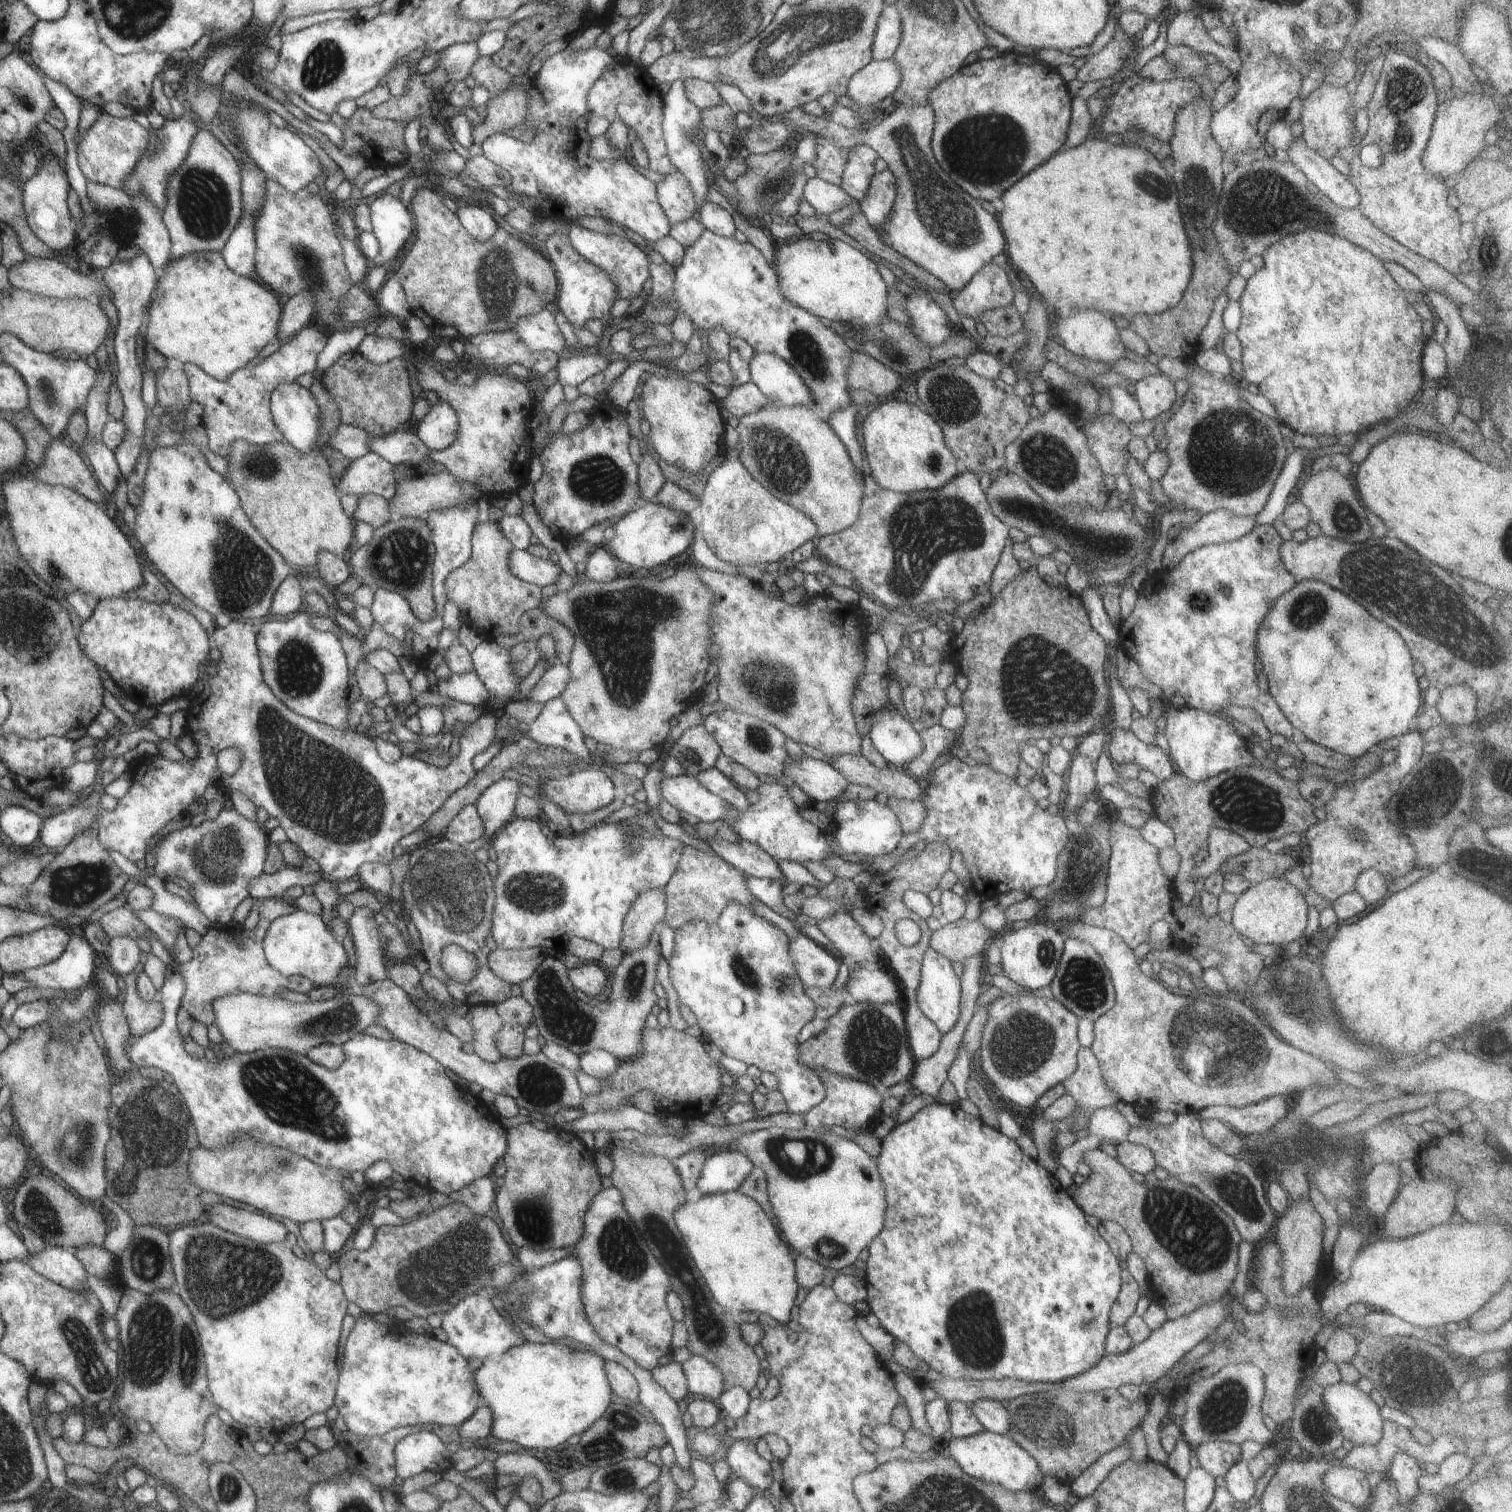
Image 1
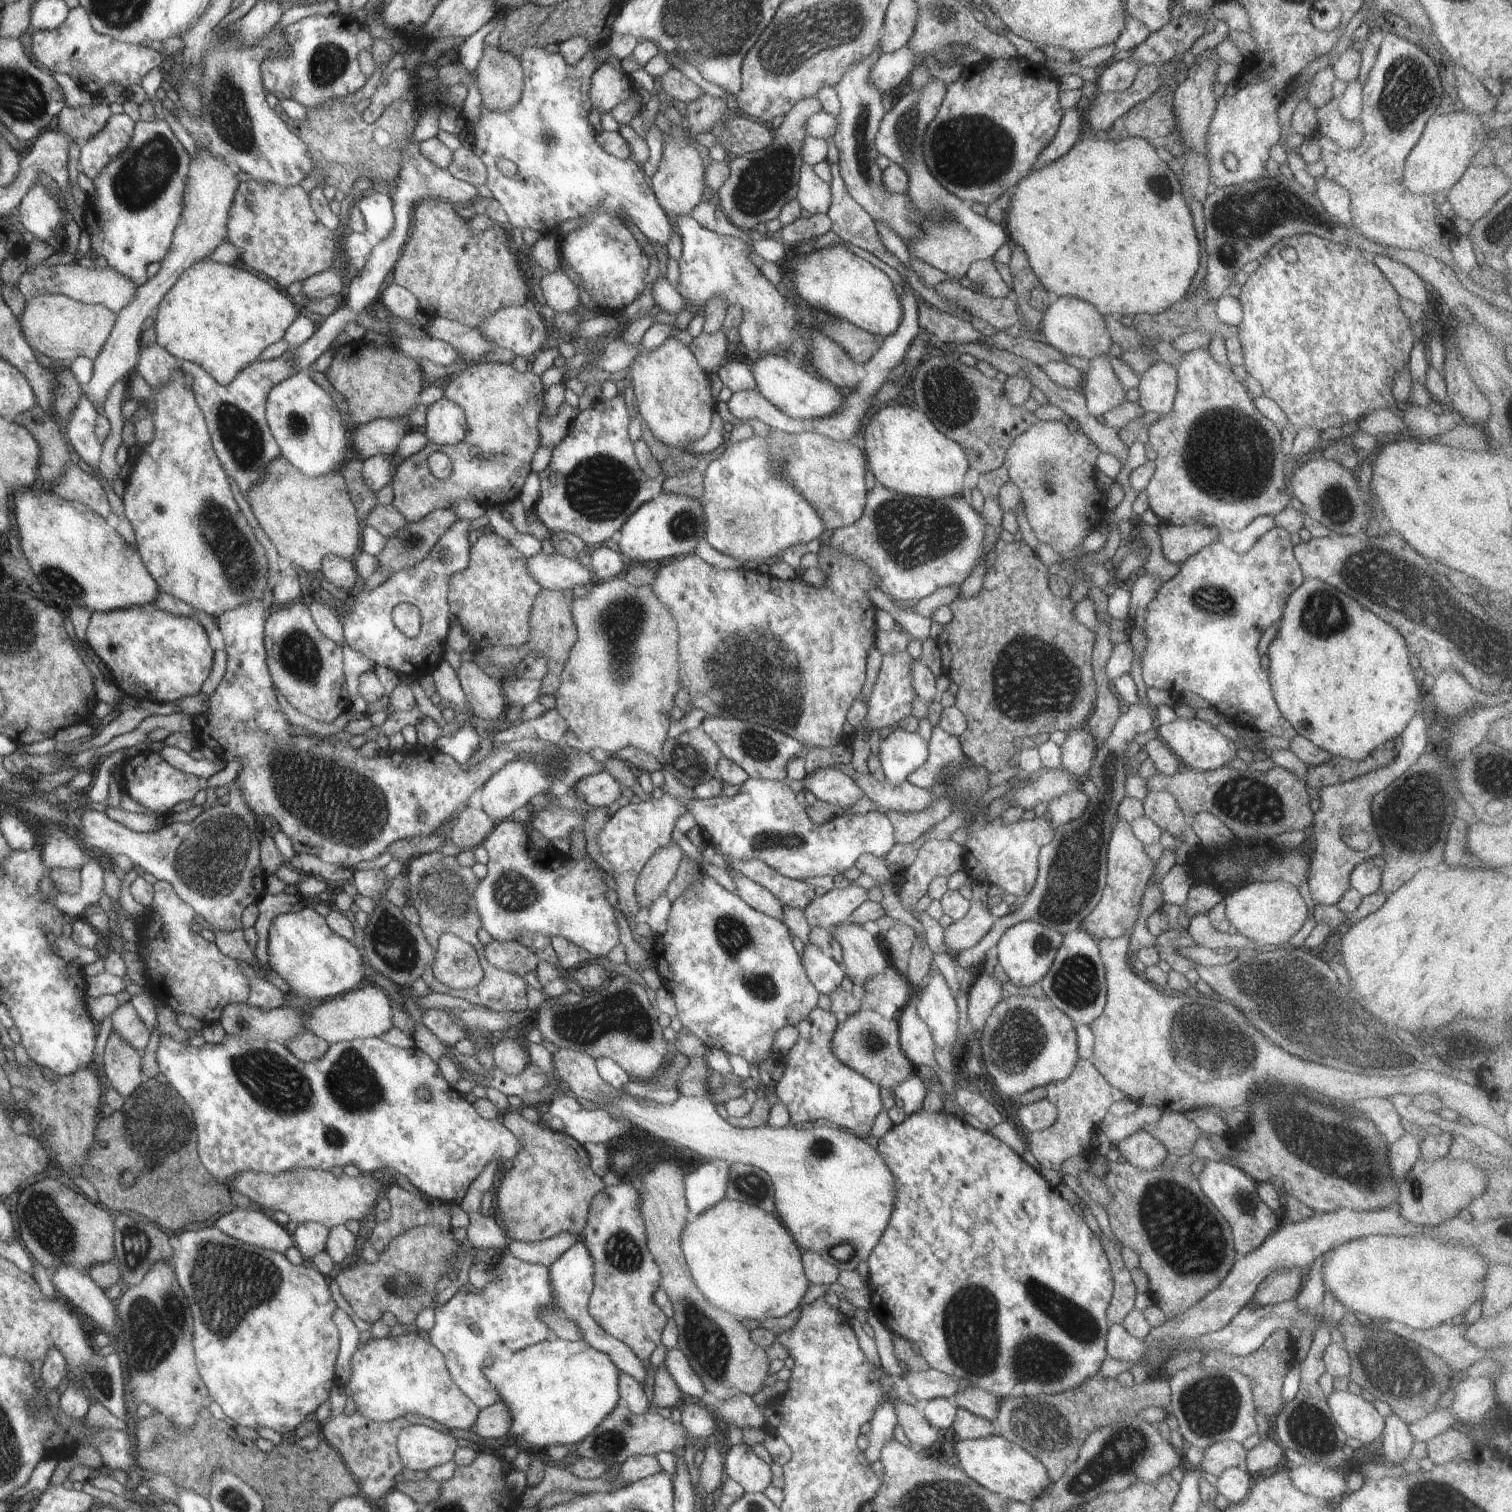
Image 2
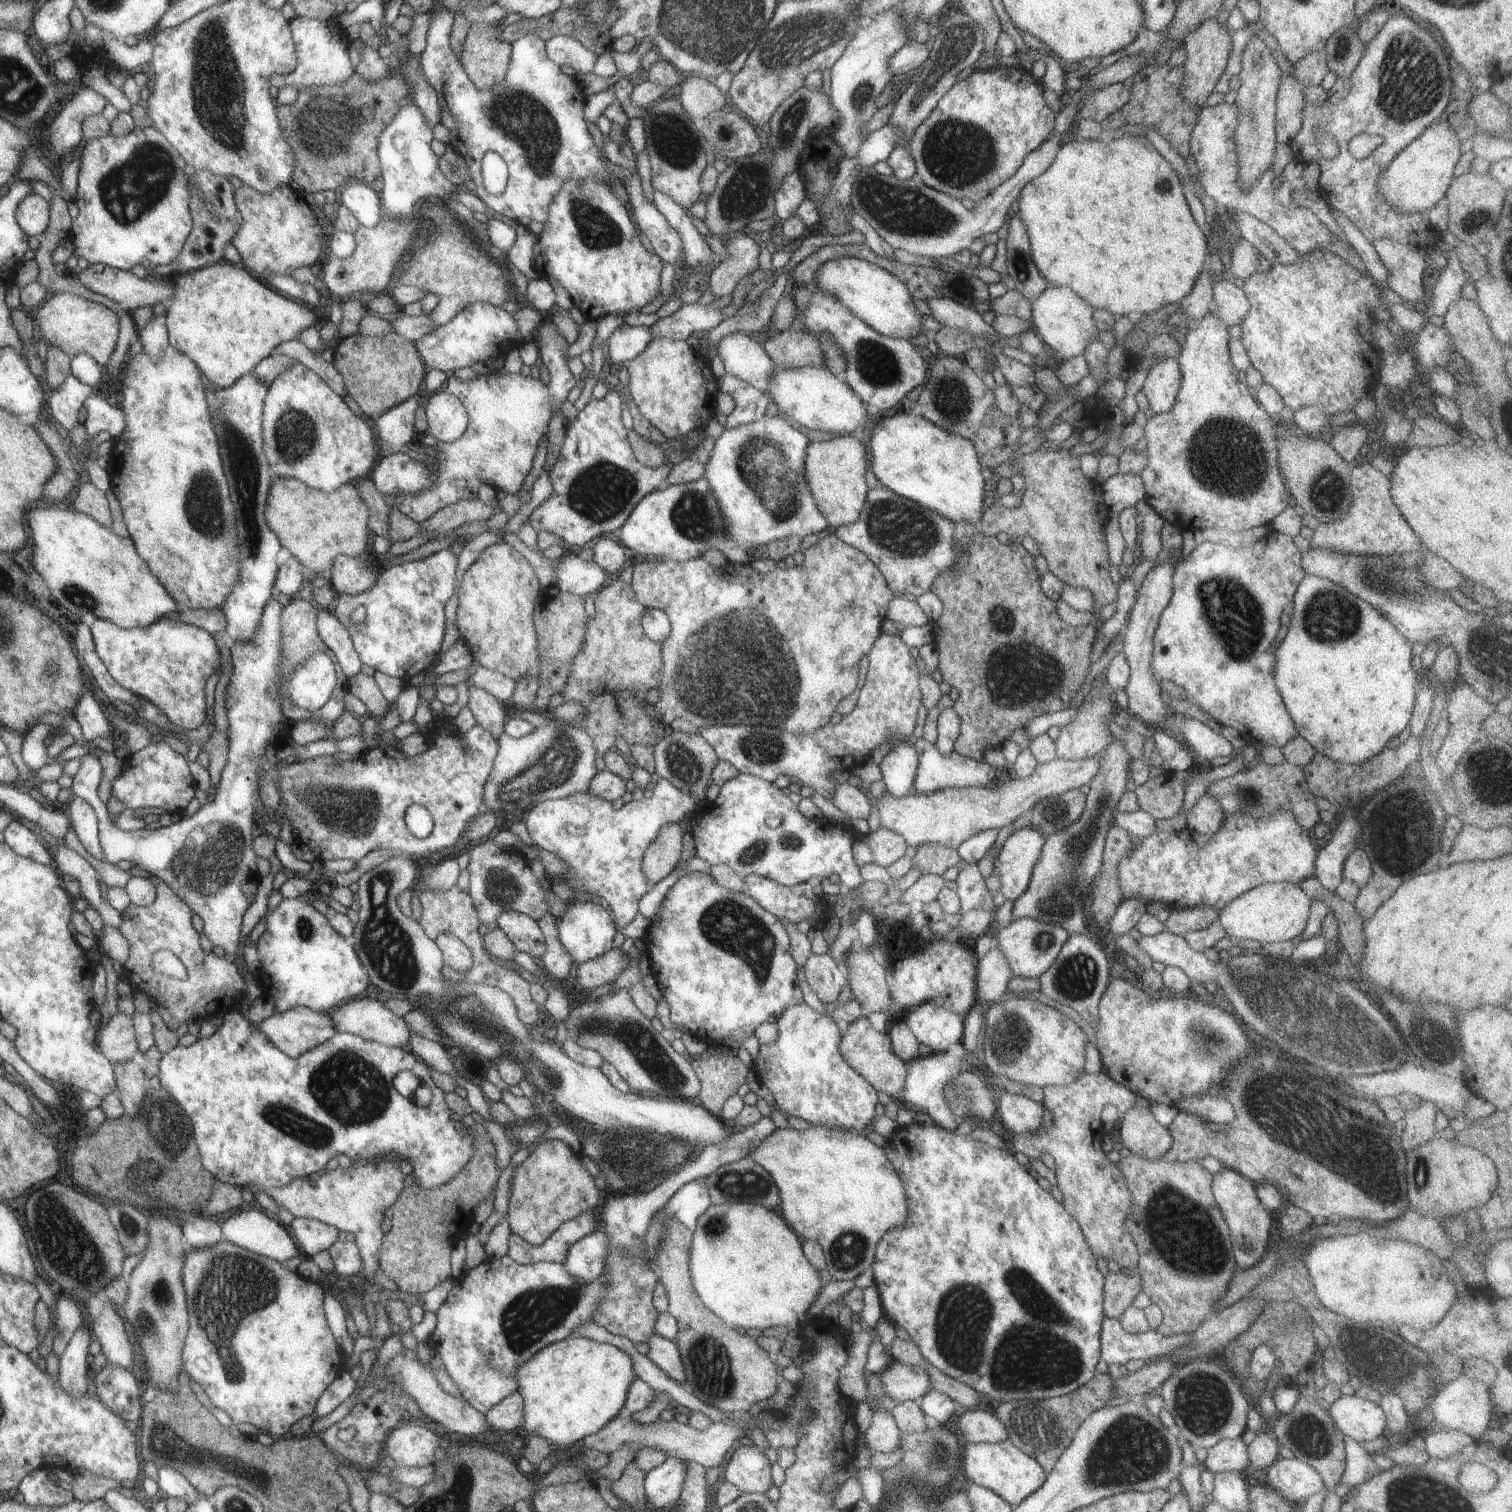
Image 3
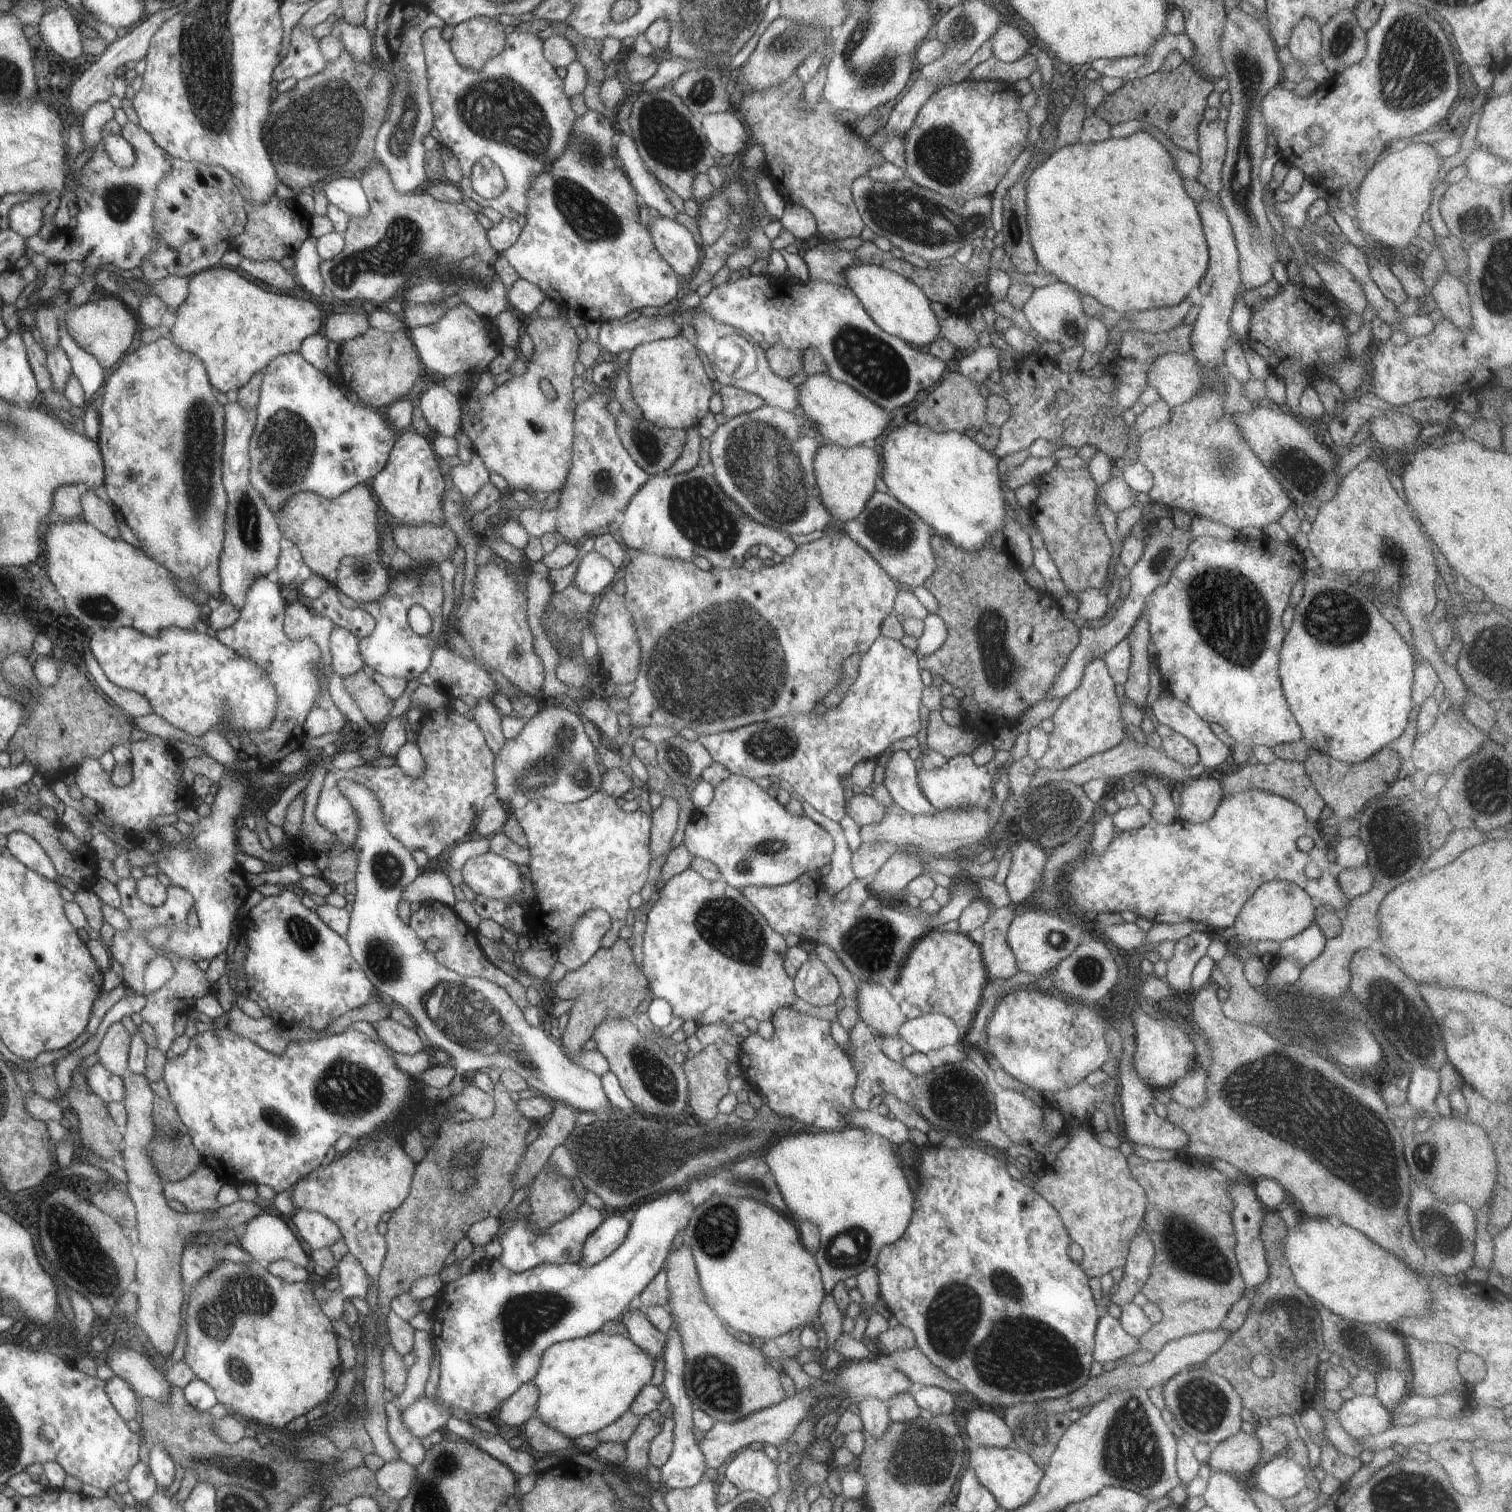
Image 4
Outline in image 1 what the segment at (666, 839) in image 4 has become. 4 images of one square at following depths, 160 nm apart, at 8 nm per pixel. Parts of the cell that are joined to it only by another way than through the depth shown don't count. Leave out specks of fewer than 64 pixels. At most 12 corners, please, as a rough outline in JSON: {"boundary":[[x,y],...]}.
{"boundary":[[665,888],[644,890],[623,922],[622,951],[665,923]]}

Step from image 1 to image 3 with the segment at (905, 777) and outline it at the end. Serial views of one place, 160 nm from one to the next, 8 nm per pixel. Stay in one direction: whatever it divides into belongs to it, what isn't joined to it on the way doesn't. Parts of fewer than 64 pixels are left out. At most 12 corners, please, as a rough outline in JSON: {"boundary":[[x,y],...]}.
{"boundary":[[1098,758],[1004,784],[872,799],[906,844],[958,849],[1096,778]]}

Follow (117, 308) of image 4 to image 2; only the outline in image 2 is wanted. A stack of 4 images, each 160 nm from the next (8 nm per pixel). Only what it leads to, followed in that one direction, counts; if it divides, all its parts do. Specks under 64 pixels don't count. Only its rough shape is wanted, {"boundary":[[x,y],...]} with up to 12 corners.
{"boundary":[[61,294],[26,299],[18,319],[36,354],[98,357],[118,320]]}

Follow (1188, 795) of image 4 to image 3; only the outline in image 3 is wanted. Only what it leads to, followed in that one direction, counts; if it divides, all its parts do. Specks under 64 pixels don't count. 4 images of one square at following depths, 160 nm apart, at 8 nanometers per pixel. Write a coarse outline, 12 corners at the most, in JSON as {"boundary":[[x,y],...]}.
{"boundary":[[1204,794],[1186,814],[1199,834],[1216,834],[1224,812],[1214,796]]}

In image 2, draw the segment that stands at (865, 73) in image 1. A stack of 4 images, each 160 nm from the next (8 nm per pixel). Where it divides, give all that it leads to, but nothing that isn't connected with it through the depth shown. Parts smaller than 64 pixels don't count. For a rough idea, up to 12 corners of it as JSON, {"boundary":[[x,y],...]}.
{"boundary":[[903,46],[882,53],[869,83],[887,96],[908,78],[916,60]]}

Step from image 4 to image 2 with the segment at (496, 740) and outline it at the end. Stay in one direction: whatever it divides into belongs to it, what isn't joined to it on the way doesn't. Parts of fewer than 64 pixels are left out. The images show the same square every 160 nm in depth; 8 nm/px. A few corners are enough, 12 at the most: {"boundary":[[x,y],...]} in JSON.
{"boundary":[[474,661],[457,675],[474,715],[502,720],[501,680]]}

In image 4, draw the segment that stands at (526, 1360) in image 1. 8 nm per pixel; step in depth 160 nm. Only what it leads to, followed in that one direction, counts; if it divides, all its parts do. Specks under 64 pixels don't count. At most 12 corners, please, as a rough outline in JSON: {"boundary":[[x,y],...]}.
{"boundary":[[602,1331],[553,1345],[500,1406],[575,1441],[623,1417],[646,1350]]}

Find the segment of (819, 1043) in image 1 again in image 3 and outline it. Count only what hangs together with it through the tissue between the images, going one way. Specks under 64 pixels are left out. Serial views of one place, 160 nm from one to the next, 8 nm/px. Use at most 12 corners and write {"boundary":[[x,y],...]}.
{"boundary":[[862,1017],[839,1050],[876,1092],[904,1090],[907,1064]]}

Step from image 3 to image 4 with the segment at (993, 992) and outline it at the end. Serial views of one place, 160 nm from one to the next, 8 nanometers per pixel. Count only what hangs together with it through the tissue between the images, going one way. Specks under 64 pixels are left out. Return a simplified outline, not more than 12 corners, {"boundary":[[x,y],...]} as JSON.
{"boundary":[[996,908],[981,926],[979,946],[990,982],[1019,971],[1008,946],[1018,910]]}

